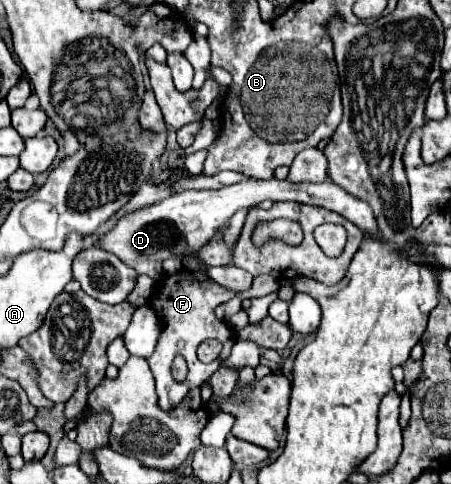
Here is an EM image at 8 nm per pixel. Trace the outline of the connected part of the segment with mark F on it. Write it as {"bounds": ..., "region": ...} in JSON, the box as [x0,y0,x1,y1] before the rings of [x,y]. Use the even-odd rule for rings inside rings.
{"bounds":[147,226,235,410],"region":[[[223,226],[223,230],[219,230],[219,234],[215,234],[215,238],[211,242],[207,242],[207,246],[203,246],[203,250],[199,250],[199,254],[193,256],[193,258],[199,260],[197,268],[183,268],[177,274],[171,274],[171,276],[163,274],[157,280],[157,288],[153,286],[149,306],[157,312],[159,320],[161,320],[161,334],[159,334],[155,352],[147,358],[147,362],[149,362],[149,368],[151,368],[153,376],[155,376],[159,406],[163,410],[171,410],[173,406],[177,406],[187,396],[187,392],[191,388],[201,386],[219,368],[221,360],[211,362],[211,364],[199,362],[195,350],[203,340],[209,340],[209,338],[219,340],[223,344],[223,350],[221,350],[219,358],[223,358],[223,360],[229,356],[231,346],[235,342],[235,332],[231,330],[231,326],[227,322],[221,322],[221,320],[215,318],[215,308],[219,304],[225,304],[227,300],[231,300],[235,296],[235,292],[215,284],[207,274],[209,266],[223,266],[223,264],[229,264],[233,260],[233,248],[223,238],[225,228],[227,226]],[[177,354],[181,354],[189,364],[189,374],[187,374],[185,382],[175,382],[171,378],[171,372],[169,372],[171,362],[173,362],[173,358]]]}

